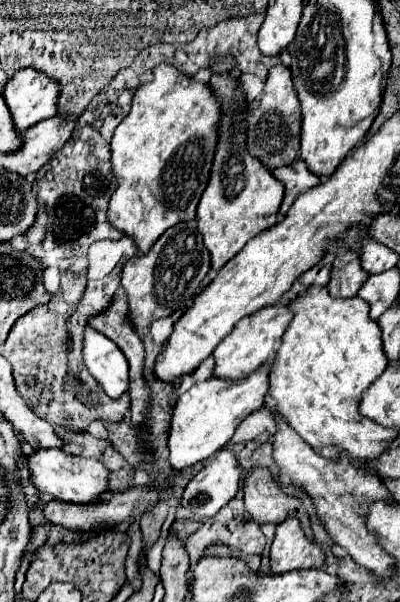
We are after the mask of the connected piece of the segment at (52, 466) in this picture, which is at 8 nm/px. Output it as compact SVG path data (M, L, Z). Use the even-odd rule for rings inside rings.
M44 449L36 451L28 457L28 465L32 471L32 483L42 491L50 493L64 503L96 503L108 493L108 469L98 459L86 459L68 455L62 449Z

